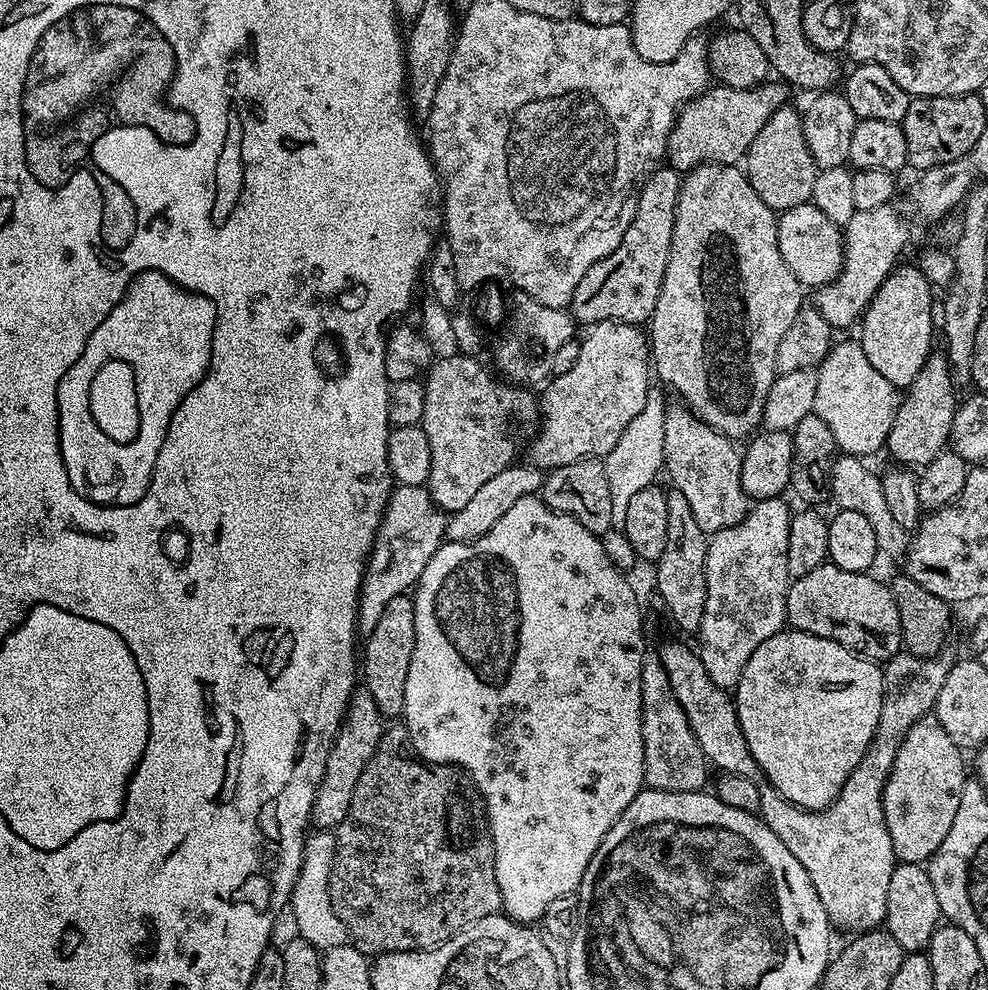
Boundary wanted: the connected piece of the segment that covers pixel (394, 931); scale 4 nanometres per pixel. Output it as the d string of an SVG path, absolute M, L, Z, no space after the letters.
M403 726L389 727L376 747L376 752L366 762L366 770L362 770L362 778L358 778L358 786L354 786L354 798L350 798L350 810L346 818L334 829L336 845L334 858L330 870L328 893L332 903L332 915L344 927L344 932L349 936L351 947L356 948L367 958L375 958L383 952L427 952L429 948L436 948L444 944L452 936L456 936L463 928L468 928L487 916L497 915L501 911L500 891L492 865L490 851L490 837L483 815L475 816L472 813L472 804L468 795L473 795L474 788L467 779L461 778L459 768L451 764L430 764L415 755L409 747L408 732Z

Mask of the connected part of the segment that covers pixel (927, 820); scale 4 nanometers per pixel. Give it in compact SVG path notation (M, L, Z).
M934 714L914 722L902 746L898 746L898 758L894 758L894 766L886 778L882 810L886 814L886 830L890 830L890 842L899 863L924 864L931 860L938 846L942 846L946 834L950 834L950 826L954 826L954 814L958 814L958 806L962 802L964 784L970 779L969 773L964 773L964 756L965 753L956 745L954 738L942 730Z

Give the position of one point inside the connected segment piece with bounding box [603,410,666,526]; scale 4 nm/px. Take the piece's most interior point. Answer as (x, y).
(633, 464)

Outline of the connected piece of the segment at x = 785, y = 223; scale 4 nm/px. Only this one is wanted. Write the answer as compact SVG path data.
M809 202L779 213L776 225L778 250L782 250L782 259L805 289L821 288L840 273L844 265L844 234L841 225L826 218L826 214L822 214L816 204Z

